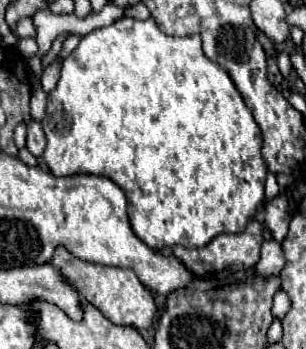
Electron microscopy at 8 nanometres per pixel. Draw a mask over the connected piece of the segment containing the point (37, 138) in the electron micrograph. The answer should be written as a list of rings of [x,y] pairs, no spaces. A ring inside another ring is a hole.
[[[29,122],[29,126],[27,126],[27,150],[37,158],[43,156],[45,134],[43,134],[39,122]]]

